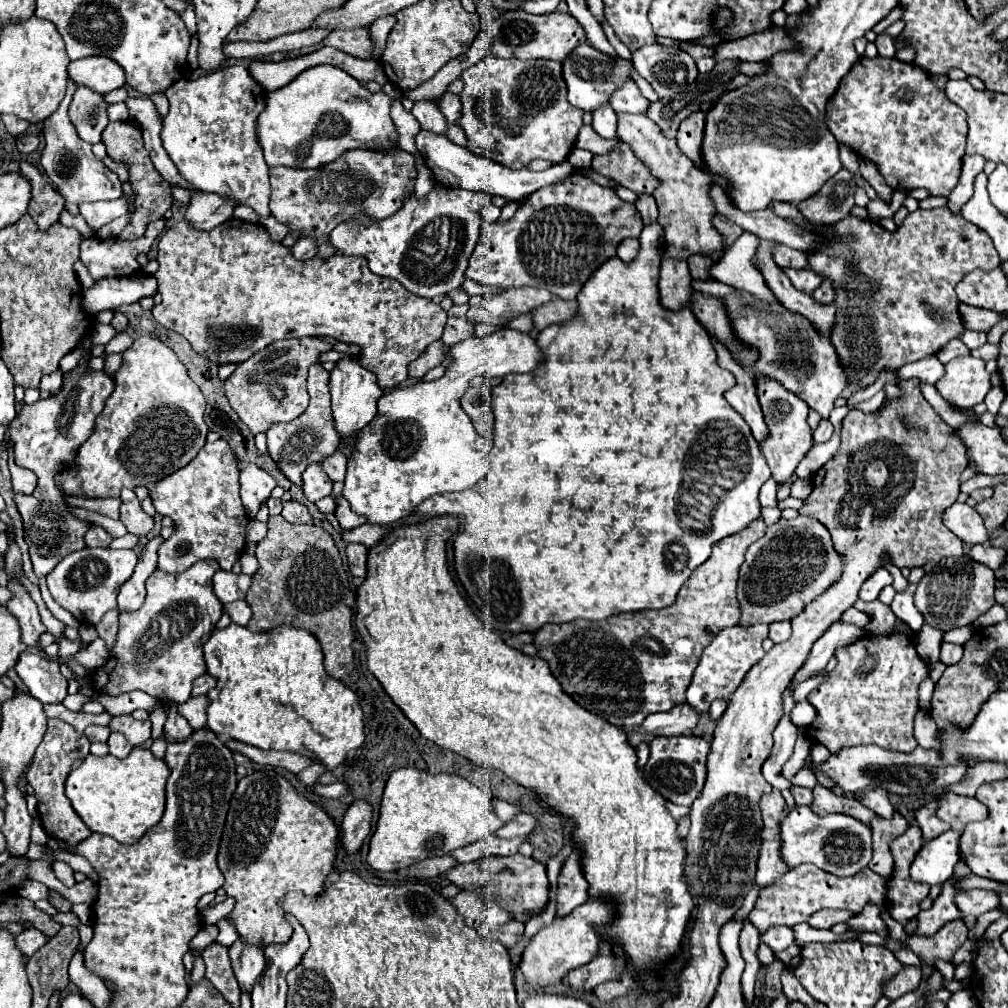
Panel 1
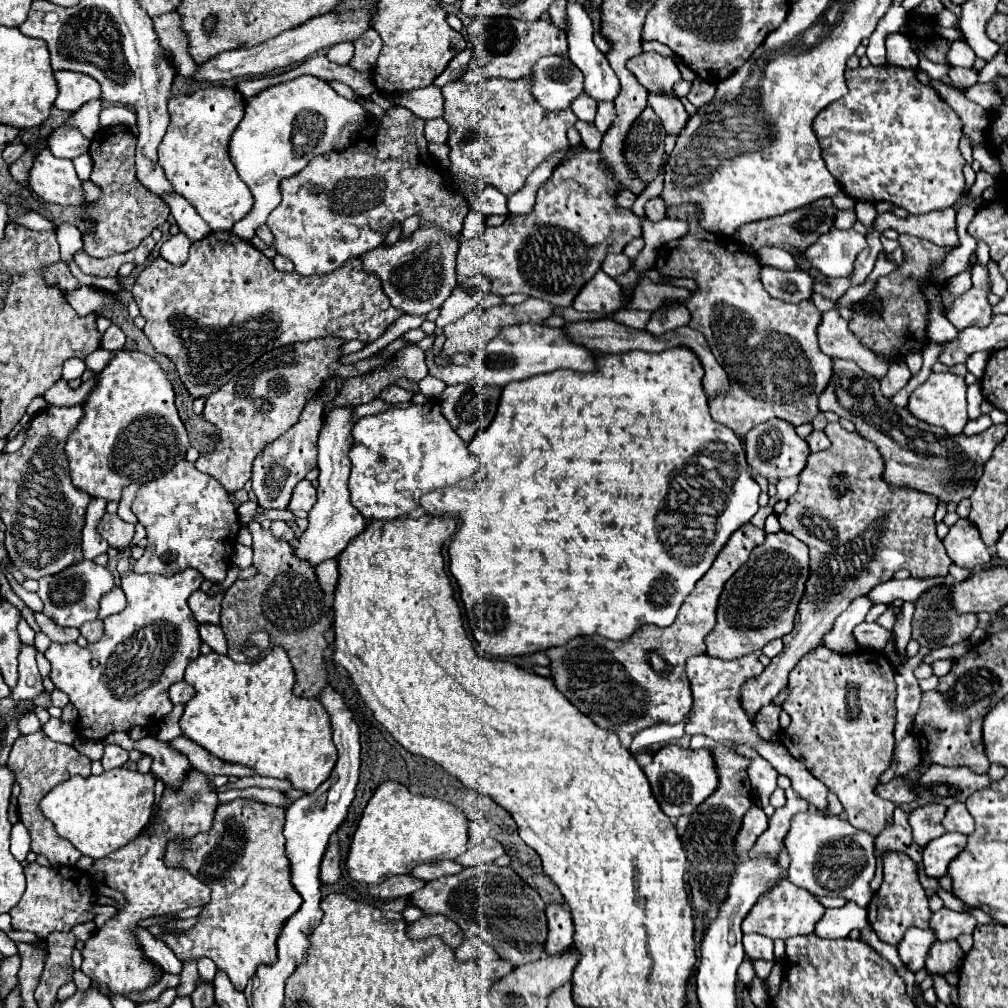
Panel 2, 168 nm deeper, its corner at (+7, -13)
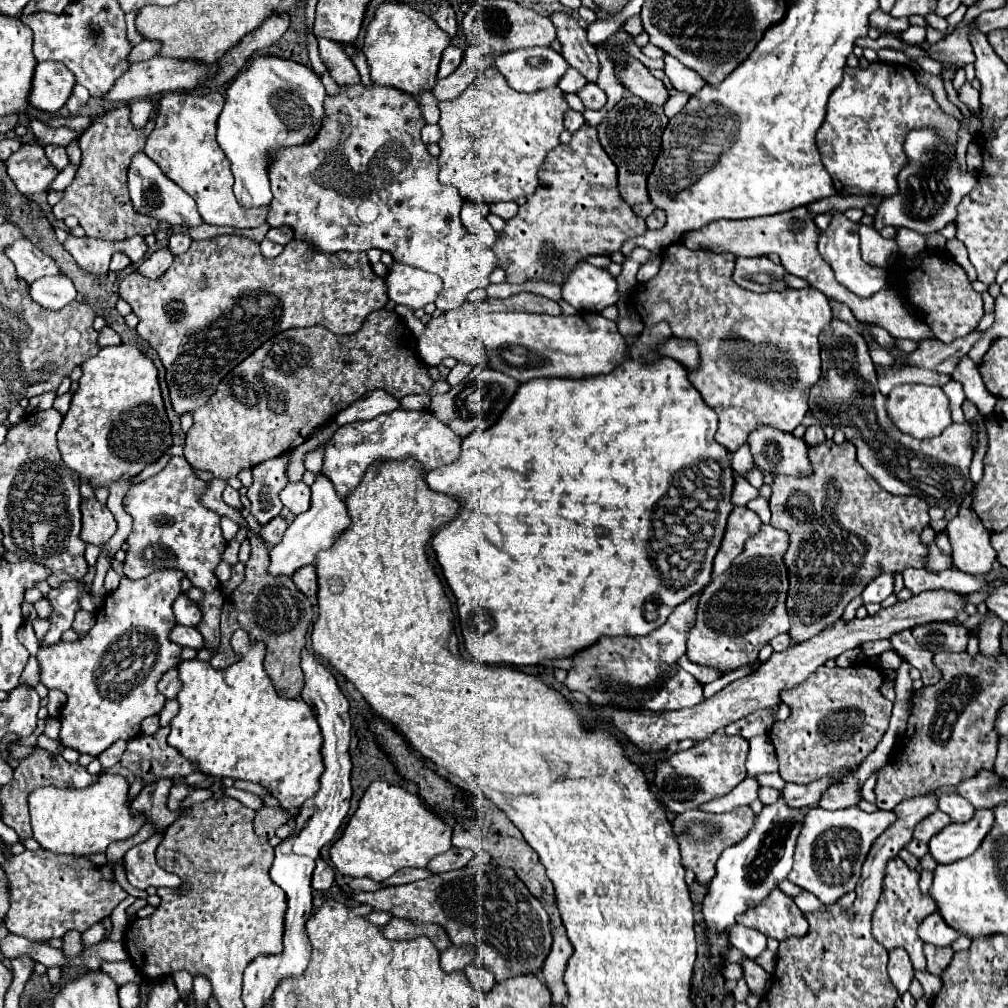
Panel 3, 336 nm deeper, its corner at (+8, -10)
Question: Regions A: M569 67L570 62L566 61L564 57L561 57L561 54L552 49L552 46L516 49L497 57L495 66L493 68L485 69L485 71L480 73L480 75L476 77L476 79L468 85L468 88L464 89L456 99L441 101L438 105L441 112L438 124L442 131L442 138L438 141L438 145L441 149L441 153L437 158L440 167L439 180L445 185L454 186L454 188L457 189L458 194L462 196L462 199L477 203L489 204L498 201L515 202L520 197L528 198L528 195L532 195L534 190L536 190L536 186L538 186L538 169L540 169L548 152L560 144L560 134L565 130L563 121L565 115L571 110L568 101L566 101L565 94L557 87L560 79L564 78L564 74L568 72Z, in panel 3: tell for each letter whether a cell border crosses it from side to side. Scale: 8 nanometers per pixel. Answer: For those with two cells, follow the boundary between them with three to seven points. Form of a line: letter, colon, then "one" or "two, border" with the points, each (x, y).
A: two, border (493, 67), (518, 92), (532, 93), (556, 86)

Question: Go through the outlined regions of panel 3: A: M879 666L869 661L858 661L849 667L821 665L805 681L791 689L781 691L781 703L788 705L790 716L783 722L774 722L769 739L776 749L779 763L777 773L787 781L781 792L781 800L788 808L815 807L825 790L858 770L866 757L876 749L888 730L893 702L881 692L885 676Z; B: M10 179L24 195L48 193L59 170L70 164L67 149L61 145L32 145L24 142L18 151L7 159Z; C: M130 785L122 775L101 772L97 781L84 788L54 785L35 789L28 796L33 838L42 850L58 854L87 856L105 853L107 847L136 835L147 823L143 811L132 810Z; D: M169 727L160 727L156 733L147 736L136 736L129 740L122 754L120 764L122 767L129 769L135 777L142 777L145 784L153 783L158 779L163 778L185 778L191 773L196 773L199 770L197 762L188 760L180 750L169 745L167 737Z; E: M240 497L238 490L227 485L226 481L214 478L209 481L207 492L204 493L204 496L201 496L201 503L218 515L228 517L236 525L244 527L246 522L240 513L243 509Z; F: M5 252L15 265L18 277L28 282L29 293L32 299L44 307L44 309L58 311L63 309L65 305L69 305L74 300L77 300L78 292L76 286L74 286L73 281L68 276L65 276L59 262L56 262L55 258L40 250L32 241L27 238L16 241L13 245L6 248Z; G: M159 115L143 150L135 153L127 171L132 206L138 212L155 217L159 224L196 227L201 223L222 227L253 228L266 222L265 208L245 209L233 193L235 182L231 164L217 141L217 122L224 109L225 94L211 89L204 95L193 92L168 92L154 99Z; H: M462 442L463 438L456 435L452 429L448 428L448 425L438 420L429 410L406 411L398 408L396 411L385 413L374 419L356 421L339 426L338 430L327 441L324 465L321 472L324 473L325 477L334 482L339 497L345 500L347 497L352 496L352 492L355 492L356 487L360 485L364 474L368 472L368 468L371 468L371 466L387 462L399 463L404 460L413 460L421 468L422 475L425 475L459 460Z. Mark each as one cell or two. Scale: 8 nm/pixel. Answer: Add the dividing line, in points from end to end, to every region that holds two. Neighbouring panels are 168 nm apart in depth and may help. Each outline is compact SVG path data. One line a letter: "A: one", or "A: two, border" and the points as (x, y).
A: two, border (836, 781), (831, 776), (828, 776), (807, 784), (787, 782)
B: two, border (43, 146), (42, 148), (46, 156), (59, 169)
C: one
D: one
E: two, border (227, 485), (222, 492), (223, 500), (240, 510)
F: two, border (64, 276), (42, 276), (29, 284)
G: two, border (142, 150), (195, 202), (197, 213), (203, 221)
H: one

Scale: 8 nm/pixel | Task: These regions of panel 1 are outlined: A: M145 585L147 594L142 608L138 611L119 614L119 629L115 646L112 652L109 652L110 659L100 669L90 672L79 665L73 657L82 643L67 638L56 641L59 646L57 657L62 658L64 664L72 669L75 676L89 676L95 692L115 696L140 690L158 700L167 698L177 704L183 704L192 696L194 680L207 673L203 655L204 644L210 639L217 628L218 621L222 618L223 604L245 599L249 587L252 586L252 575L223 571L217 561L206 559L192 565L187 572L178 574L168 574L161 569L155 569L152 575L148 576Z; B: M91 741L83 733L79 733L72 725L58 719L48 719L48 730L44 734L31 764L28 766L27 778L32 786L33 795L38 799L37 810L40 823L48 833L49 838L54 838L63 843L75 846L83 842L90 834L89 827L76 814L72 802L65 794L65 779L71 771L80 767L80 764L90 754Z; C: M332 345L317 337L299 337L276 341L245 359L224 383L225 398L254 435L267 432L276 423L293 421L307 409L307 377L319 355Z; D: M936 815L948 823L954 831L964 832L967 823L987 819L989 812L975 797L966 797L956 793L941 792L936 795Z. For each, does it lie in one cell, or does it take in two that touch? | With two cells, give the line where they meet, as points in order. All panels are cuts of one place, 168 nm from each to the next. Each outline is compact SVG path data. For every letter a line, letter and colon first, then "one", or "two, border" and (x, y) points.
A: two, border (220, 570), (212, 577), (211, 585), (215, 596), (222, 604)
B: one
C: one
D: one

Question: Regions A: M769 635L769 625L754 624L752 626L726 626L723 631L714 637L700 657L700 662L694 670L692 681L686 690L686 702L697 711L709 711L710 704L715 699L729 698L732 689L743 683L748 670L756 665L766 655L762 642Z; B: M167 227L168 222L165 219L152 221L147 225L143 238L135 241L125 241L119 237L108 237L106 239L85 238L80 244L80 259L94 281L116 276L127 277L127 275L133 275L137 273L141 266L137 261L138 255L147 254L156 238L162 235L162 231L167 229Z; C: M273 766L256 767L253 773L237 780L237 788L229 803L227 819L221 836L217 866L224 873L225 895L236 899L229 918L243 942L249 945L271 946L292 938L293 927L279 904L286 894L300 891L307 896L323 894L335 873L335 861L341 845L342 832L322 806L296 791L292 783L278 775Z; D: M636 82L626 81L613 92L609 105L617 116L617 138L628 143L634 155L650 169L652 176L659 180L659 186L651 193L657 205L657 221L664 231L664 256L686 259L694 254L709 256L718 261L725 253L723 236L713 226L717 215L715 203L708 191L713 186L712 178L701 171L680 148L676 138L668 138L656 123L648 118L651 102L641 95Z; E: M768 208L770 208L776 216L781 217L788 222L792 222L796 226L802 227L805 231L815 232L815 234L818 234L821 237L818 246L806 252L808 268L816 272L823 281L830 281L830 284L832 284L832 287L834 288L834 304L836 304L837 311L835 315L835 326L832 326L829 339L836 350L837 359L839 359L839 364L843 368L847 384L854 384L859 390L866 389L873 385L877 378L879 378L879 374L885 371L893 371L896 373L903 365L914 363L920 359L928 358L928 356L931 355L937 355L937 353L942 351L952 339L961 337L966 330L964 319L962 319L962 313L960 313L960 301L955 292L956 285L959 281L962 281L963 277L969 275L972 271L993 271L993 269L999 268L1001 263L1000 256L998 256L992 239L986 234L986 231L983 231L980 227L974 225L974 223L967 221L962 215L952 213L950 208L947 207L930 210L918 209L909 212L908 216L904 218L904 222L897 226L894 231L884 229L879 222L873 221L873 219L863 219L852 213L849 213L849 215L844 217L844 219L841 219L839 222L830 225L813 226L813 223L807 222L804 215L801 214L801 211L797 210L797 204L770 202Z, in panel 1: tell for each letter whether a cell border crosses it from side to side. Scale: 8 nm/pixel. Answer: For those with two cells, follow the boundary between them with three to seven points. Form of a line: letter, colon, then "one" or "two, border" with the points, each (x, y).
A: one
B: one
C: one
D: two, border (646, 115), (624, 113), (617, 116)
E: one

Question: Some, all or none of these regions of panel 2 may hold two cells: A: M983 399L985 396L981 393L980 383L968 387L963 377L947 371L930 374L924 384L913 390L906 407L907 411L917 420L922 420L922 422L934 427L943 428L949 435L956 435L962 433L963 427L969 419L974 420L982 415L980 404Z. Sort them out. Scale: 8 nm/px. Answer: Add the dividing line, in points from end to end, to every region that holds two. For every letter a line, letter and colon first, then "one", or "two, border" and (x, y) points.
A: two, border (968, 387), (965, 392), (965, 399), (967, 415), (970, 418)

